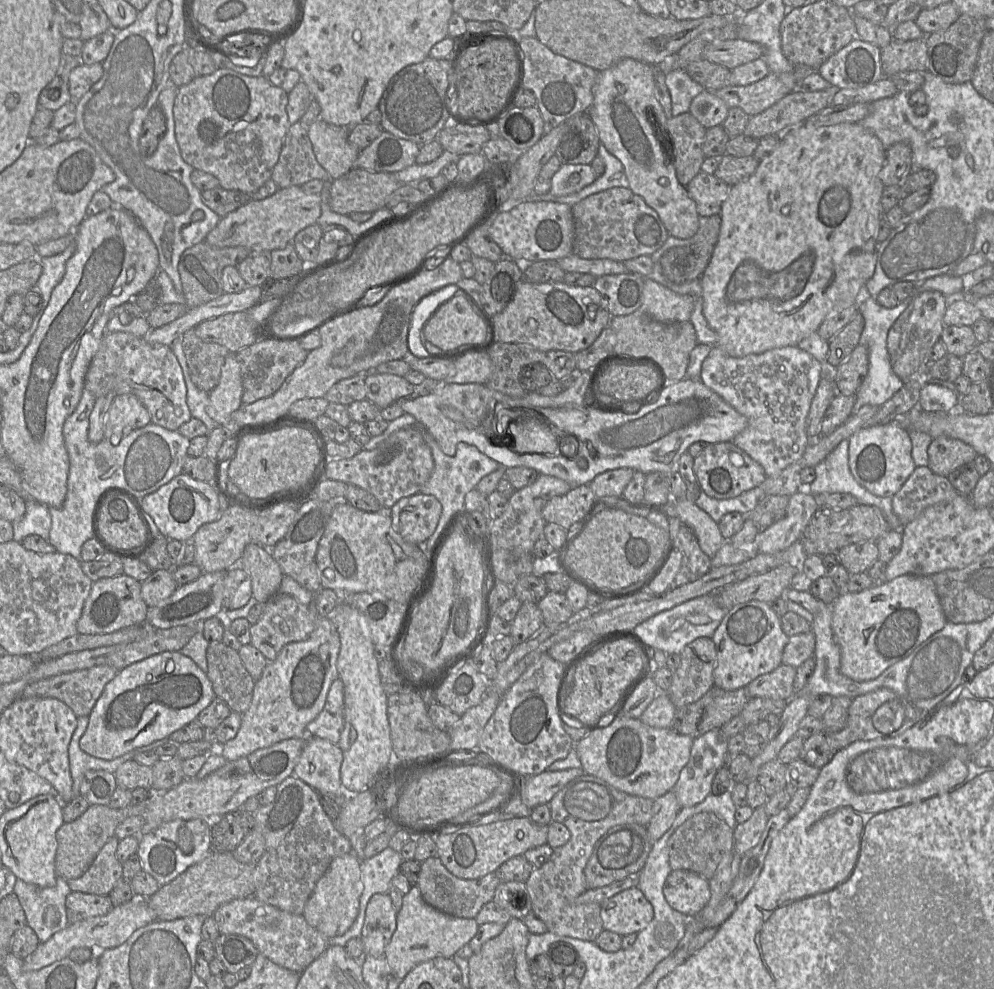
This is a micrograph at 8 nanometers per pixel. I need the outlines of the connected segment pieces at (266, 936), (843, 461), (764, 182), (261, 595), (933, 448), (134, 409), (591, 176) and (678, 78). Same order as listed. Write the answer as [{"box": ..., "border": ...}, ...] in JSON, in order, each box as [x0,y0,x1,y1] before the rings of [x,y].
[{"box":[212,896,330,973],"border":[[[254,896],[227,902],[212,916],[220,934],[245,936],[253,942],[260,954],[275,964],[298,973],[302,973],[330,946],[330,938],[310,926],[303,915],[288,913]]]},{"box":[803,441,901,530],"border":[[[841,441],[837,447],[818,465],[814,467],[816,478],[815,480],[803,489],[807,489],[812,495],[823,493],[848,493],[854,496],[858,504],[866,504],[878,507],[884,514],[890,530],[901,530],[901,522],[894,514],[892,508],[892,497],[879,497],[870,493],[867,489],[861,486],[852,476],[848,463],[849,441]]]},{"box":[700,123,886,358],"border":[[[841,123],[832,126],[805,126],[803,124],[799,124],[782,134],[779,146],[771,154],[760,160],[756,171],[750,177],[731,186],[728,196],[721,205],[721,210],[719,213],[721,216],[721,225],[717,243],[714,247],[710,261],[705,268],[702,276],[700,277],[700,283],[702,287],[702,312],[709,327],[713,329],[717,335],[717,342],[714,346],[717,346],[729,356],[736,358],[745,357],[751,354],[761,354],[775,348],[797,346],[799,342],[802,341],[804,338],[814,332],[817,332],[821,323],[829,315],[838,313],[853,305],[857,305],[858,309],[858,304],[861,298],[864,296],[865,284],[872,277],[876,266],[878,244],[877,231],[879,227],[879,222],[881,218],[883,218],[883,211],[880,200],[884,188],[880,180],[879,173],[881,172],[885,162],[885,151],[886,149],[884,148],[879,138],[874,133],[864,128],[860,123]]]},{"box":[239,542,283,603],"border":[[[250,542],[244,549],[239,566],[248,573],[252,596],[258,603],[265,603],[279,591],[283,574],[270,549]]]},{"box":[928,437,977,477],"border":[[[938,437],[928,447],[928,467],[935,474],[947,477],[957,468],[972,463],[977,455],[972,446],[961,440]]]},{"box":[104,395,150,445],"border":[[[116,395],[106,416],[104,438],[109,438],[113,445],[117,445],[128,432],[150,422],[149,412],[135,395]]]},{"box":[550,164,596,196],"border":[[[563,164],[553,175],[550,193],[554,196],[574,194],[596,180],[596,175],[587,164]]]},{"box":[665,69,704,116],"border":[[[684,69],[669,71],[665,83],[671,96],[672,116],[688,112],[693,98],[704,90]]]}]

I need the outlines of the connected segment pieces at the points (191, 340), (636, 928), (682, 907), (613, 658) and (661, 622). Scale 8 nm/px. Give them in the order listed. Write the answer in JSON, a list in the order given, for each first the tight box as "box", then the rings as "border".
[{"box":[182,328,228,392],"border":[[[194,328],[182,335],[182,346],[192,382],[200,390],[210,392],[219,381],[228,349],[201,340]]]},{"box":[600,887,654,936],"border":[[[638,887],[625,889],[600,904],[604,930],[621,936],[638,933],[653,919],[654,910]]]},{"box":[663,870,711,916],"border":[[[672,870],[668,875],[663,894],[674,910],[687,916],[695,916],[711,897],[709,880],[690,871]]]},{"box":[559,639,644,723],"border":[[[619,639],[607,643],[577,665],[569,689],[559,699],[559,714],[561,711],[581,723],[599,720],[638,679],[643,669],[644,660],[634,640]]]},{"box":[632,594,729,654],"border":[[[715,594],[690,599],[670,610],[660,612],[632,629],[646,644],[666,654],[679,654],[684,647],[697,638],[712,638],[729,609],[717,604]]]}]

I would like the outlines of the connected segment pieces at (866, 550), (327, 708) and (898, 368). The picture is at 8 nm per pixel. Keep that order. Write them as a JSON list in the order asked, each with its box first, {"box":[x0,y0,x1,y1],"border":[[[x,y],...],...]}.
[{"box":[838,541,879,574],"border":[[[877,541],[851,544],[838,551],[839,563],[849,574],[866,572],[879,558]]]},{"box":[306,679,344,745],"border":[[[335,679],[328,691],[326,702],[319,715],[306,726],[307,736],[319,737],[337,745],[344,728],[344,687]]]},{"box":[887,291,949,381],"border":[[[923,291],[916,295],[888,331],[887,351],[893,372],[902,380],[923,381],[928,377],[930,353],[944,328],[943,317],[949,299],[938,291]]]}]

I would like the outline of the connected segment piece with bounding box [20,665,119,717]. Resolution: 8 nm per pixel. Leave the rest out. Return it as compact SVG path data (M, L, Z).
M98 665L61 673L31 683L20 698L56 698L71 708L77 717L89 716L104 687L118 671L108 665Z

